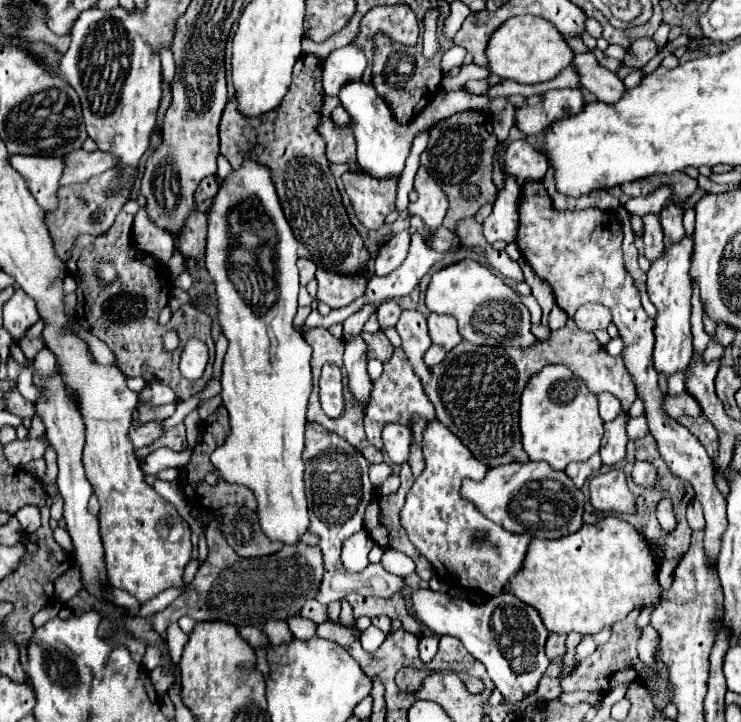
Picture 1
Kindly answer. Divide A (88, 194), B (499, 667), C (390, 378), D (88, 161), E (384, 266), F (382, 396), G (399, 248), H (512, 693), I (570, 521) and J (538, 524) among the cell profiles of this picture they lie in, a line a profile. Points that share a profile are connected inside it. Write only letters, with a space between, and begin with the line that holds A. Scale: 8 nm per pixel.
A
B H
C F
D
E G
I J

